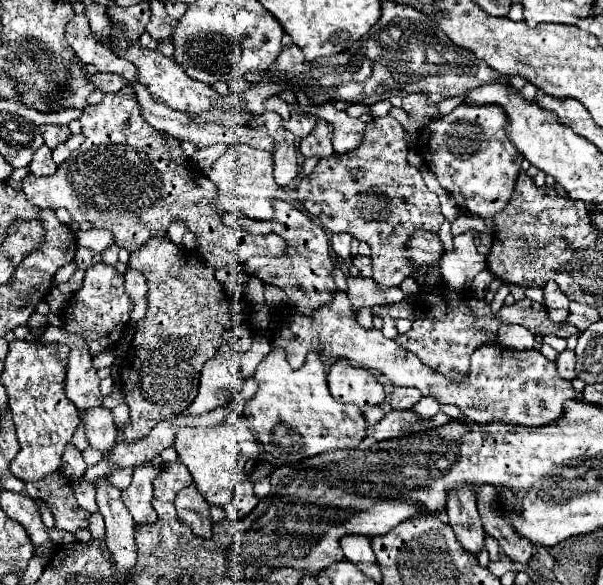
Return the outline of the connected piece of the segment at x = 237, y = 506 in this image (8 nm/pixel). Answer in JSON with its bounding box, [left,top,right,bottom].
[223,480,257,520]

